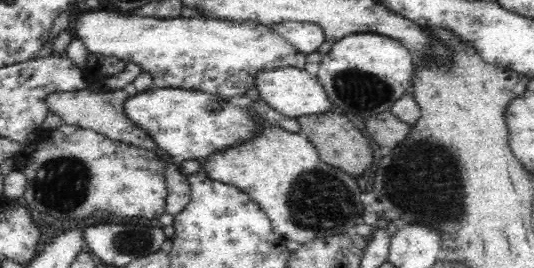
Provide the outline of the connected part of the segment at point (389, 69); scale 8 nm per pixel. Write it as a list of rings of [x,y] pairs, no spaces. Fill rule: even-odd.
[[[357,33],[343,37],[324,54],[318,78],[335,107],[367,119],[390,111],[392,106],[412,86],[415,75],[415,55],[396,39],[375,33]]]

